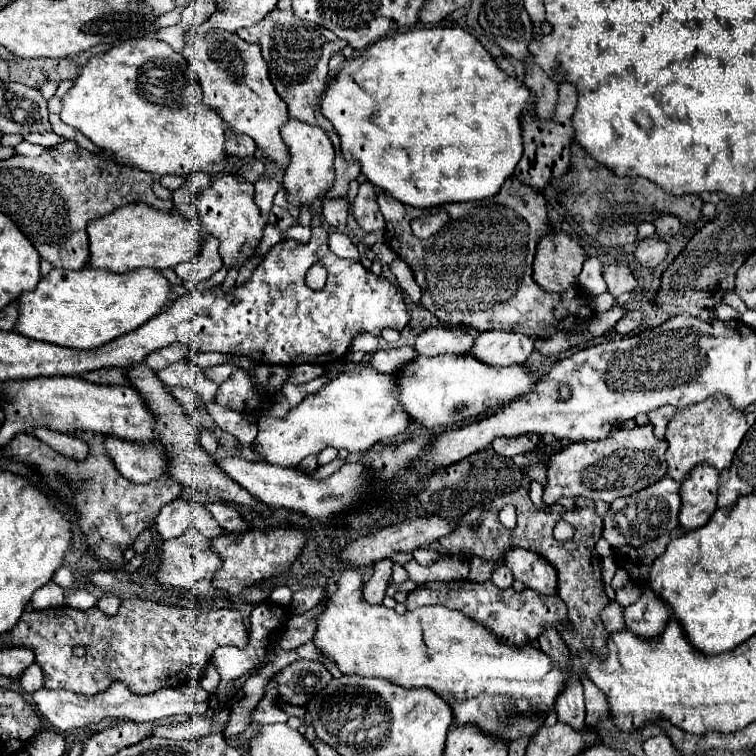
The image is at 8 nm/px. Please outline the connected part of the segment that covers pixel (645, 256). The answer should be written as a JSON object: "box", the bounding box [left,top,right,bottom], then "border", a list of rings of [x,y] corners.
{"box":[633,237,667,267],"border":[[[659,237],[643,239],[643,241],[637,241],[637,247],[635,247],[633,255],[641,265],[657,267],[667,257],[667,245]]]}

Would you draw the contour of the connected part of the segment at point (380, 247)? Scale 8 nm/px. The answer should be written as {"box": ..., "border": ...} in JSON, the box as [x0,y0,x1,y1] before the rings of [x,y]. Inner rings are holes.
{"box":[371,243,397,265],"border":[[[375,243],[375,245],[371,245],[371,251],[375,253],[377,261],[381,261],[383,265],[389,265],[389,263],[397,257],[385,243]]]}

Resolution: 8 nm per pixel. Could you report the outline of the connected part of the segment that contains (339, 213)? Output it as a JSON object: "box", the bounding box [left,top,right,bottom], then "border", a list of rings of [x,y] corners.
{"box":[323,199,347,229],"border":[[[347,199],[325,201],[323,217],[333,229],[345,229],[345,225],[347,225]]]}

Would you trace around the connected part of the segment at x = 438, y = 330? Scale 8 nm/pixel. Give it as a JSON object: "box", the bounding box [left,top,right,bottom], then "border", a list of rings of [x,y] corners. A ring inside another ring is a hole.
{"box":[413,327,475,355],"border":[[[435,327],[435,329],[427,329],[423,331],[413,349],[417,355],[443,355],[443,353],[455,353],[455,355],[465,355],[471,345],[473,345],[475,337],[469,335],[463,329],[445,329],[445,327]]]}

